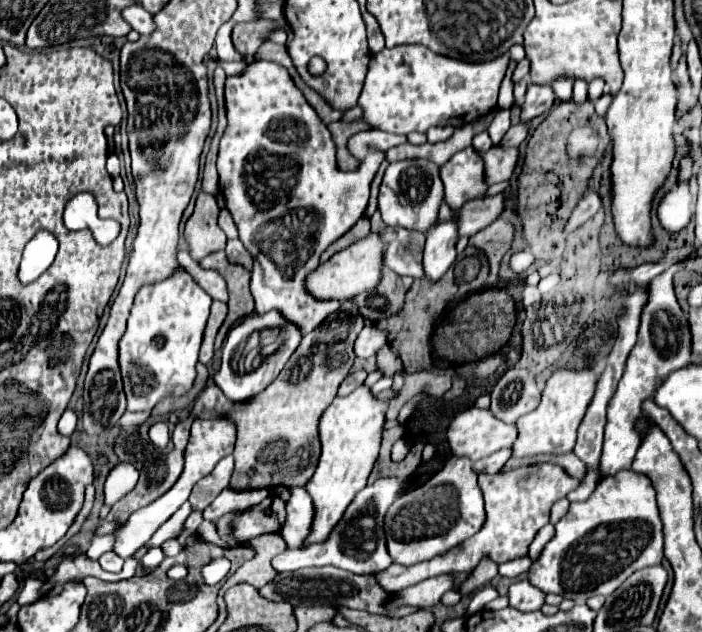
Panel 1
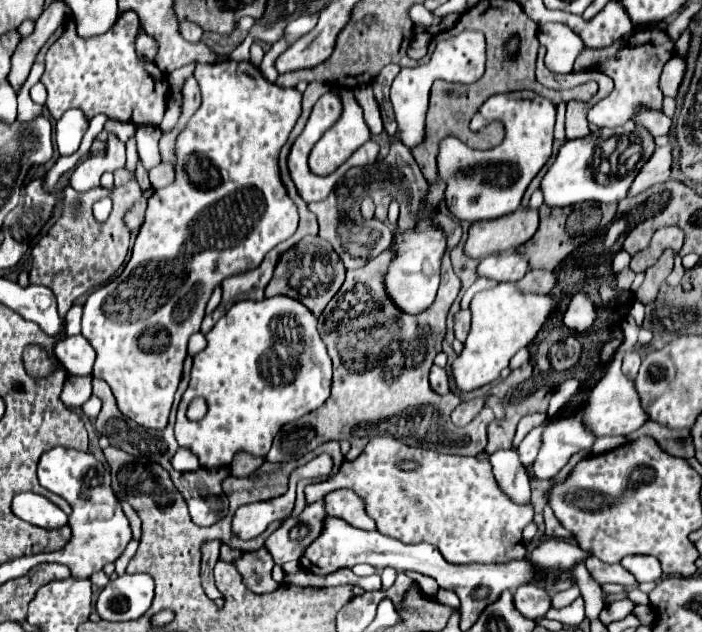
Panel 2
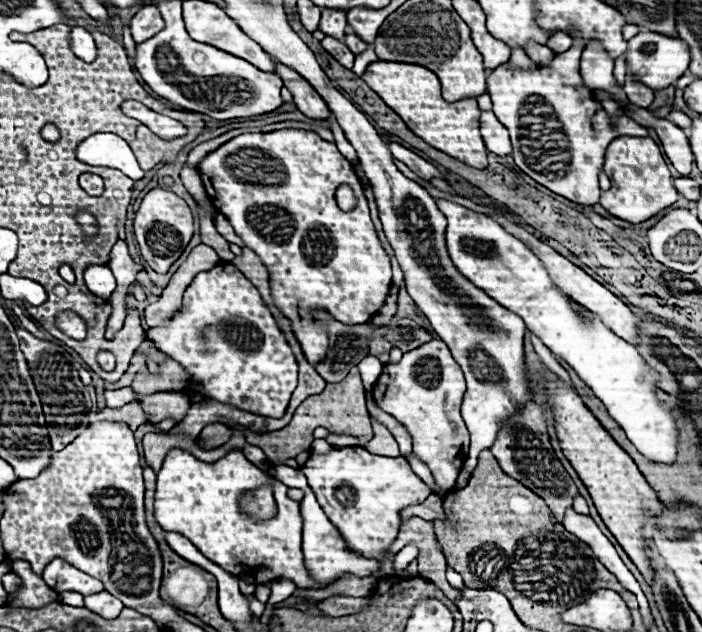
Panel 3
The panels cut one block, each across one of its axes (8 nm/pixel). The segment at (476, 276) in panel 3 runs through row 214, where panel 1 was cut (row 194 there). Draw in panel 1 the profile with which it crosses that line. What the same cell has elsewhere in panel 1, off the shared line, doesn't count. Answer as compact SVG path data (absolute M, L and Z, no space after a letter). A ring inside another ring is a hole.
M472 146L456 152L442 166L442 182L446 190L446 204L452 212L460 212L468 200L484 198L488 192L484 160Z

